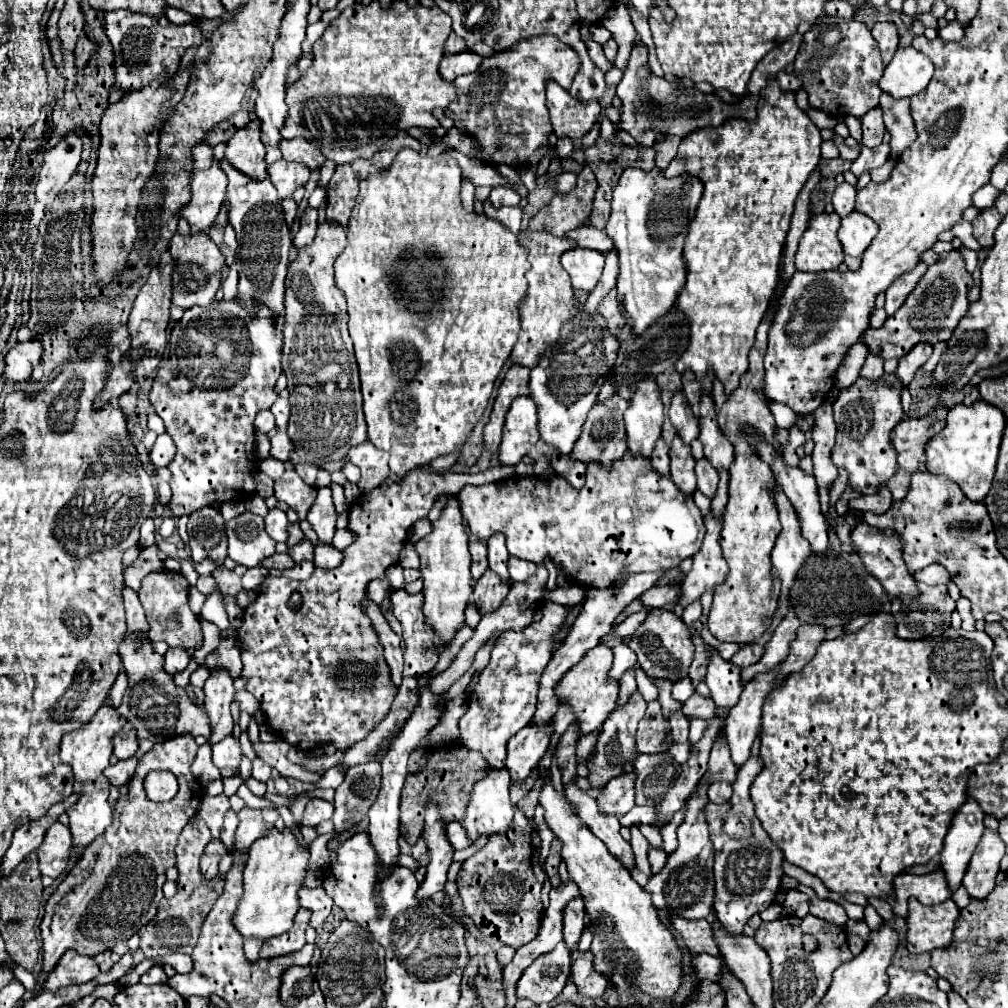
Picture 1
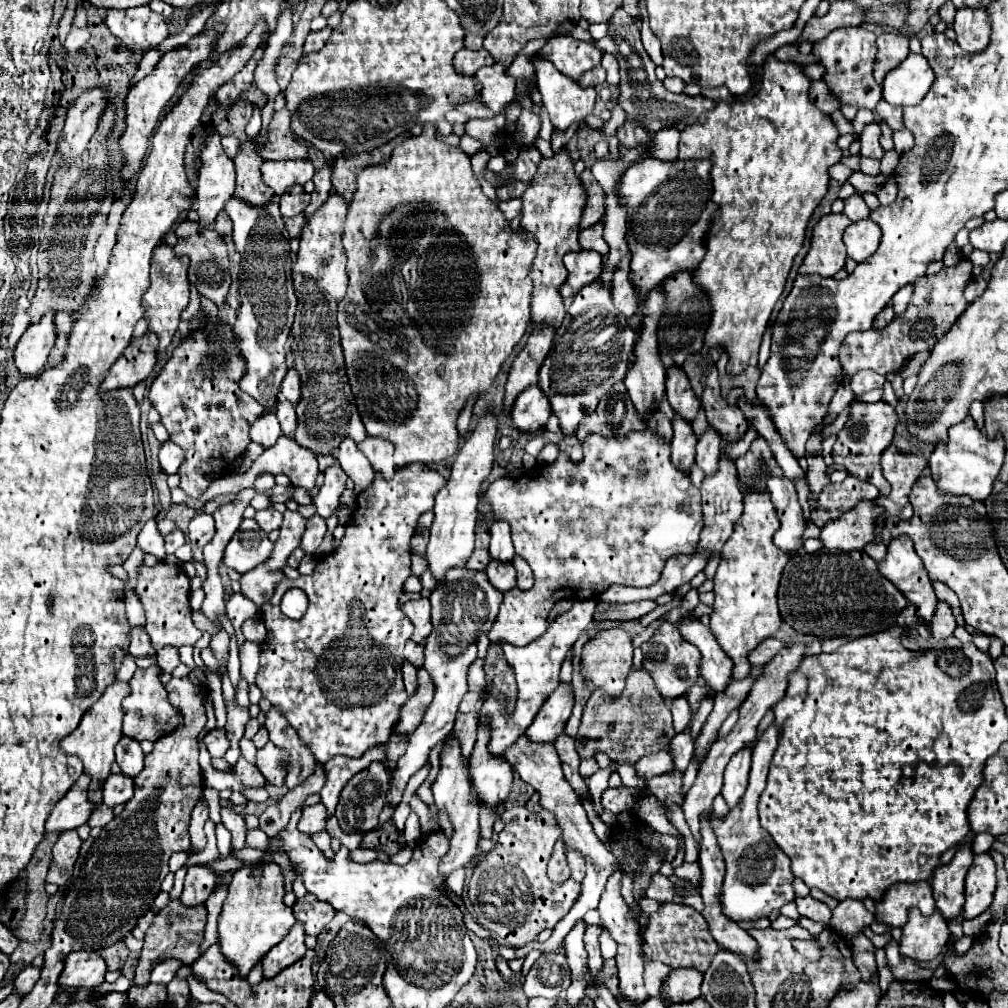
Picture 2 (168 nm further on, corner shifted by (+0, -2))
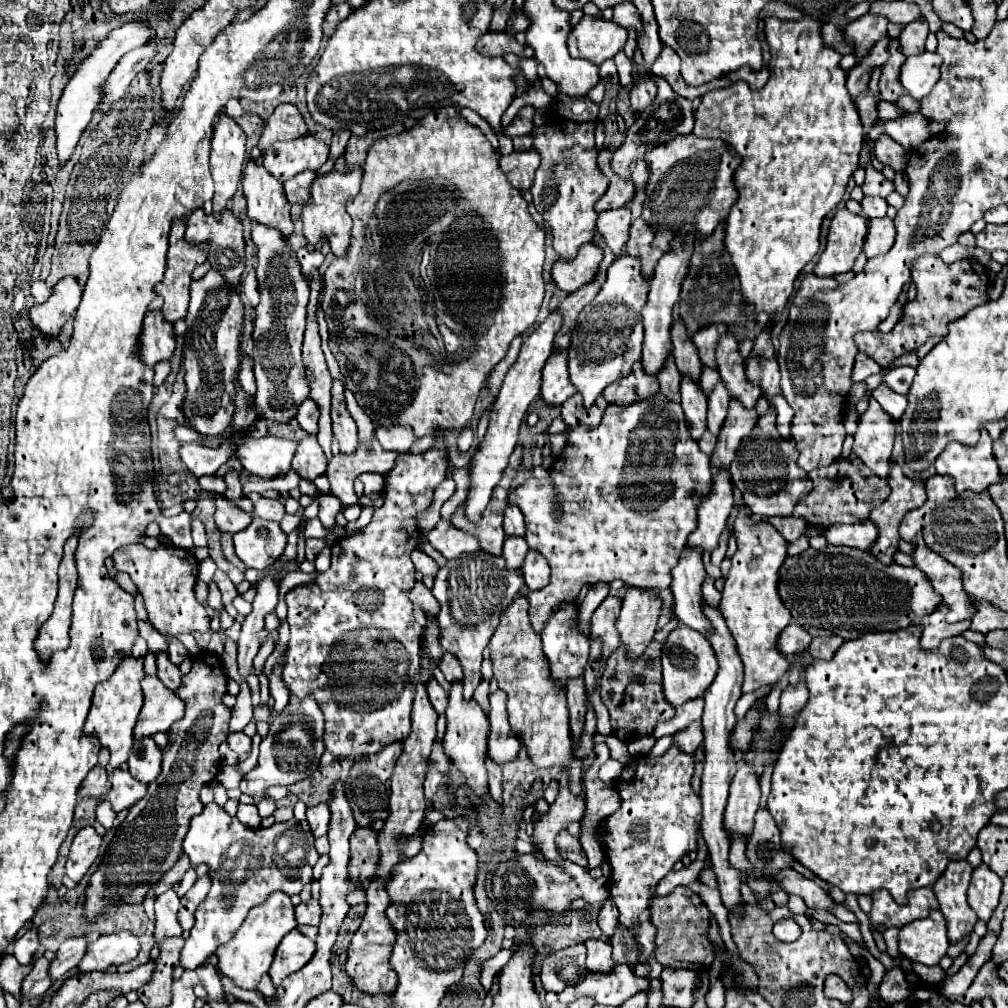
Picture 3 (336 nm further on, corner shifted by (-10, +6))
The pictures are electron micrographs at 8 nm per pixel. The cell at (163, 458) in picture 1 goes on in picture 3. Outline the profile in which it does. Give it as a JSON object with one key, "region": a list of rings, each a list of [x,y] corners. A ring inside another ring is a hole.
{"region":[[[223,443],[219,449],[209,449],[201,445],[183,445],[181,459],[187,469],[195,475],[213,475],[231,457],[231,445]]]}

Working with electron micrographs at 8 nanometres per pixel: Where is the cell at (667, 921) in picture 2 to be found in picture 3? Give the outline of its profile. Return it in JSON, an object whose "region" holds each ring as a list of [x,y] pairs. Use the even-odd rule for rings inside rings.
{"region":[[[677,887],[665,897],[655,897],[651,901],[651,921],[657,927],[655,937],[655,959],[663,967],[671,969],[691,969],[701,971],[709,969],[713,963],[713,951],[711,943],[705,935],[705,929],[709,927],[709,921],[699,915],[711,915],[709,909],[699,901],[697,893],[693,893],[689,887]]]}

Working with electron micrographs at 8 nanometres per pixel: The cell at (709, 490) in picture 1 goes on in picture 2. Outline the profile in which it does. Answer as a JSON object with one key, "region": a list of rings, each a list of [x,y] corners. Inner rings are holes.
{"region":[[[709,427],[705,435],[697,441],[697,457],[695,457],[695,463],[703,469],[705,477],[711,477],[713,473],[717,473],[719,455],[721,455],[721,439]]]}

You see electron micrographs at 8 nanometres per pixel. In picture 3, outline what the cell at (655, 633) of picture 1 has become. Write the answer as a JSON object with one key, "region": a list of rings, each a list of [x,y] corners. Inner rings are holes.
{"region":[[[679,625],[669,635],[669,639],[665,643],[665,651],[663,651],[663,695],[665,695],[665,699],[673,707],[679,707],[691,699],[701,697],[713,683],[717,669],[719,669],[717,657],[709,645],[709,639],[699,631]]]}

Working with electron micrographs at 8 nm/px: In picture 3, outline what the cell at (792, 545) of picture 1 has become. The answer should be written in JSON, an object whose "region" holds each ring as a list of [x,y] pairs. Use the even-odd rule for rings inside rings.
{"region":[[[769,409],[765,415],[759,417],[751,435],[739,445],[739,453],[735,453],[735,461],[731,461],[731,481],[743,493],[743,501],[755,515],[765,517],[789,517],[793,513],[795,503],[799,503],[811,489],[813,483],[809,475],[795,475],[793,469],[797,467],[797,453],[795,441],[787,441],[779,437],[775,429],[775,411]]]}

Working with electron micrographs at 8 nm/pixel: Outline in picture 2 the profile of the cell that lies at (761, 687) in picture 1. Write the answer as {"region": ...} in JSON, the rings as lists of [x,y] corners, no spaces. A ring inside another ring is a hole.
{"region":[[[745,747],[735,753],[735,757],[729,761],[725,769],[725,781],[723,781],[721,795],[725,797],[729,807],[735,807],[741,795],[745,793],[749,769],[751,769],[751,747]]]}

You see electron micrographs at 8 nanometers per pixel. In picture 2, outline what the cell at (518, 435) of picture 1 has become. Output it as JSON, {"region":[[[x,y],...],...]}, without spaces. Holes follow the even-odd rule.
{"region":[[[537,385],[527,387],[515,399],[511,419],[513,419],[513,425],[519,433],[543,431],[549,417],[551,417],[551,405]]]}

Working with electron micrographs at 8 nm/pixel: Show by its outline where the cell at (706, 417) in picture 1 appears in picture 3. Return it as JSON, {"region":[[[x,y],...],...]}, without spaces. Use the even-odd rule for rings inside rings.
{"region":[[[727,333],[719,339],[717,345],[717,369],[721,373],[721,379],[727,385],[727,391],[731,397],[737,397],[745,407],[755,407],[755,401],[761,395],[759,383],[751,383],[745,377],[745,367],[743,367],[743,357],[739,353],[739,343],[735,335]]]}

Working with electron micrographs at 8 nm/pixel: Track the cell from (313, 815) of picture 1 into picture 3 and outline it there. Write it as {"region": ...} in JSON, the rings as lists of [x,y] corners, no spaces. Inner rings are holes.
{"region":[[[315,805],[315,807],[307,807],[307,823],[311,827],[311,833],[315,837],[323,837],[327,833],[329,827],[329,807],[327,805]]]}

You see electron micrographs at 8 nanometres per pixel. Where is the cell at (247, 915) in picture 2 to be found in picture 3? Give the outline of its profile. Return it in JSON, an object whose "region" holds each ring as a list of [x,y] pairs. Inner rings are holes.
{"region":[[[275,891],[273,895],[269,895],[269,899],[263,905],[253,907],[247,919],[243,921],[243,925],[233,935],[233,939],[227,945],[217,949],[219,975],[229,977],[241,989],[257,989],[261,975],[267,973],[271,967],[277,945],[291,929],[295,929],[295,925],[297,921],[295,921],[291,899],[285,893]]]}

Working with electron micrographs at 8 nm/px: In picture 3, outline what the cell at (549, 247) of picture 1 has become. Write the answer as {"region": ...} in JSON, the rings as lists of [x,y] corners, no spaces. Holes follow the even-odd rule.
{"region":[[[547,113],[547,121],[533,129],[533,149],[541,155],[541,165],[537,169],[531,195],[535,207],[541,207],[543,219],[553,229],[553,247],[563,259],[573,259],[583,243],[593,239],[593,229],[597,213],[593,205],[607,191],[607,177],[597,167],[597,147],[595,147],[595,123],[575,123],[565,117],[555,117]]]}

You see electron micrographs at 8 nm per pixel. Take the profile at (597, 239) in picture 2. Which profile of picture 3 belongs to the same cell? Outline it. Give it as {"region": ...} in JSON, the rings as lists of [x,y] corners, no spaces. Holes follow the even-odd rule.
{"region":[[[627,207],[599,213],[597,229],[599,229],[599,233],[603,235],[607,247],[609,247],[615,255],[619,255],[619,253],[625,249],[629,225],[631,225],[631,211],[629,211]]]}

